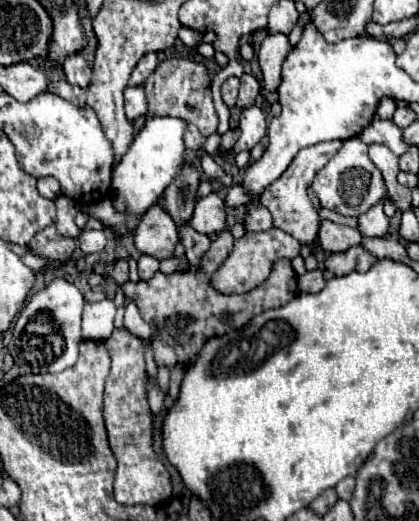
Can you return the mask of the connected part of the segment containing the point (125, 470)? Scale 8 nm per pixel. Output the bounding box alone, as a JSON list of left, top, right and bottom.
[105,327,173,505]

